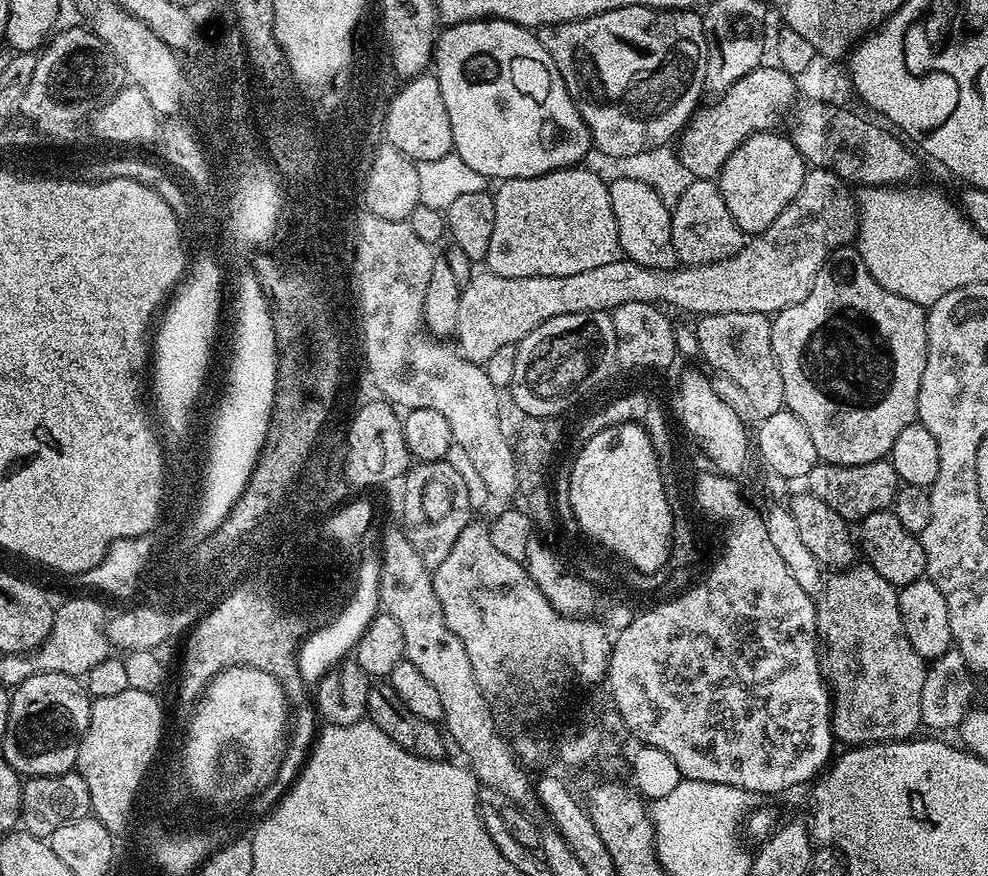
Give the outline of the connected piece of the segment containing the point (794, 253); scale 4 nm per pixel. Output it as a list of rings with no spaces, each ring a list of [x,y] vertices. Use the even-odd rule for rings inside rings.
[[[812,168],[805,171],[804,181],[798,194],[788,203],[786,210],[774,218],[765,232],[755,233],[739,248],[729,260],[719,260],[695,266],[676,266],[671,270],[657,270],[636,264],[627,258],[606,262],[606,266],[594,266],[594,270],[582,270],[582,274],[565,276],[535,276],[534,278],[502,278],[493,272],[481,271],[473,275],[460,290],[458,302],[458,322],[454,333],[455,343],[460,353],[474,364],[484,365],[501,346],[519,344],[526,334],[530,334],[542,322],[558,318],[558,314],[578,314],[579,312],[611,313],[613,308],[626,302],[663,302],[669,309],[681,308],[684,312],[696,312],[700,316],[713,316],[719,312],[763,312],[775,314],[791,304],[802,302],[823,264],[829,263],[835,248],[853,243],[858,232],[858,208],[848,197],[845,181],[827,168]]]

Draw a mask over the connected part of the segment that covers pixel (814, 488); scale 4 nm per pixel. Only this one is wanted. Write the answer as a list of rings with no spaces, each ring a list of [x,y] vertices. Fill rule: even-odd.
[[[891,459],[875,460],[869,464],[826,464],[817,462],[814,470],[806,477],[807,491],[812,492],[830,510],[849,522],[865,520],[870,514],[882,512],[892,507],[896,489],[901,485]]]

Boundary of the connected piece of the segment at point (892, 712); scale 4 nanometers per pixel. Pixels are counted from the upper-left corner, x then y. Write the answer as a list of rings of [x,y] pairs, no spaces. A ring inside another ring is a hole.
[[[867,562],[853,563],[843,570],[836,570],[828,580],[828,585],[824,588],[820,600],[815,601],[816,608],[816,631],[819,639],[822,641],[822,668],[830,681],[830,703],[832,706],[832,734],[837,741],[840,740],[844,746],[863,746],[873,742],[899,742],[915,737],[917,735],[916,727],[921,727],[922,721],[920,711],[922,710],[922,686],[926,661],[916,653],[914,646],[910,646],[910,638],[906,638],[906,630],[902,626],[902,618],[898,610],[899,591],[895,584],[886,582],[878,570],[874,570],[871,564]]]

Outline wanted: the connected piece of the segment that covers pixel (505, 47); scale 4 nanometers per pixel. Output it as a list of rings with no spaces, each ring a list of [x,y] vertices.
[[[485,18],[482,20],[468,20],[464,24],[453,24],[445,27],[439,35],[435,37],[434,51],[434,75],[438,86],[442,90],[442,102],[446,102],[446,114],[450,114],[450,130],[452,131],[452,146],[455,155],[470,166],[470,170],[478,170],[478,174],[497,181],[505,180],[525,180],[531,176],[541,176],[547,172],[553,172],[559,168],[570,168],[581,163],[580,160],[587,154],[588,148],[593,147],[591,135],[584,120],[580,117],[580,112],[576,108],[576,103],[570,98],[570,94],[564,85],[562,74],[554,66],[550,54],[542,46],[539,35],[535,31],[526,29],[520,24],[515,24],[509,20],[493,20]]]

